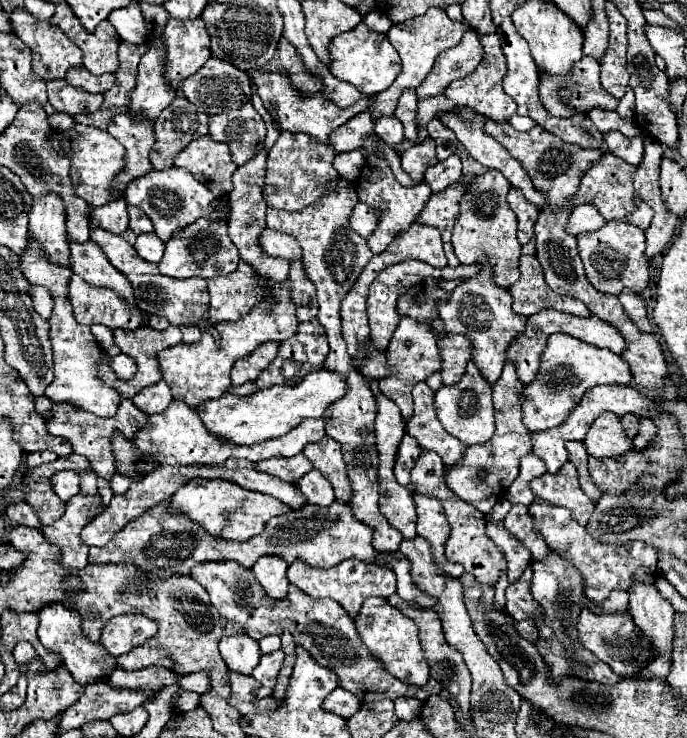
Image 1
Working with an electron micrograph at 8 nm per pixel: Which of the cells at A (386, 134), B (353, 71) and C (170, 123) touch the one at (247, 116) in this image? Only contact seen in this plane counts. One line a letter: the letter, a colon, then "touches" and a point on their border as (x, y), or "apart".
A: apart
B: apart
C: touches (207, 125)

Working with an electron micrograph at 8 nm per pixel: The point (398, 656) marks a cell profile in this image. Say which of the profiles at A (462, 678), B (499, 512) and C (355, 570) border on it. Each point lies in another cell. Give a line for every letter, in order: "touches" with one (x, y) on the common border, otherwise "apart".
A: touches (418, 632)
B: apart
C: touches (365, 601)

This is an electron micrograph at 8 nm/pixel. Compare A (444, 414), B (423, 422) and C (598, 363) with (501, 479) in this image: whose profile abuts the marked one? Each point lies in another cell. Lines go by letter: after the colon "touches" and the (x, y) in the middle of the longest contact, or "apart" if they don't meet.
A: touches (493, 421)
B: touches (459, 461)
C: touches (521, 412)

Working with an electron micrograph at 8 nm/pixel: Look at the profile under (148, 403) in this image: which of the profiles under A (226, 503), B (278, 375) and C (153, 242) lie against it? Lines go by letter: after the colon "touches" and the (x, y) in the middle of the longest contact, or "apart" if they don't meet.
A: apart
B: apart
C: apart

